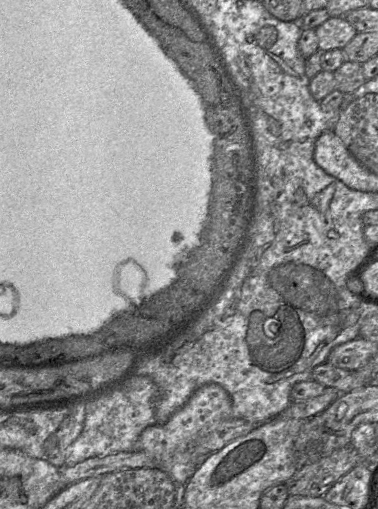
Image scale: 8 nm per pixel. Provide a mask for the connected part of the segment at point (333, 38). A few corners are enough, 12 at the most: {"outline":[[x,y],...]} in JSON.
{"outline":[[342,16],[316,29],[318,50],[343,49],[357,34]]}

